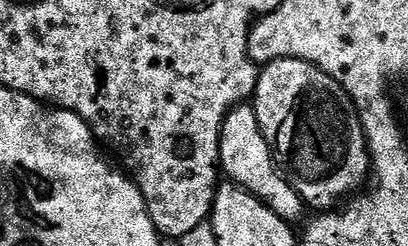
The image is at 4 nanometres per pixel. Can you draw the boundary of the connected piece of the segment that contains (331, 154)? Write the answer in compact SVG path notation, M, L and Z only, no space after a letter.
M276 58L271 61L273 64L263 65L262 71L259 73L256 81L256 90L254 93L254 111L256 113L256 121L262 130L262 134L266 138L266 142L272 151L272 161L276 163L277 169L283 177L288 181L288 184L302 199L305 205L316 208L324 208L320 210L328 210L333 207L332 203L335 202L339 196L347 194L351 188L356 188L364 180L364 175L369 175L370 172L370 157L368 154L368 142L364 139L364 127L360 125L359 115L349 97L346 95L339 82L335 80L330 74L326 74L324 69L314 66L305 60L297 60L295 58Z

